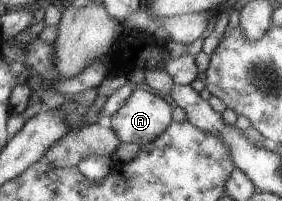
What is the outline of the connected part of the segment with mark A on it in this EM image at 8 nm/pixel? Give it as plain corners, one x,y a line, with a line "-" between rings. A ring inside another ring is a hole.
135,90
132,98
109,123
120,140
140,147
158,139
172,125
174,110
164,100
146,90

